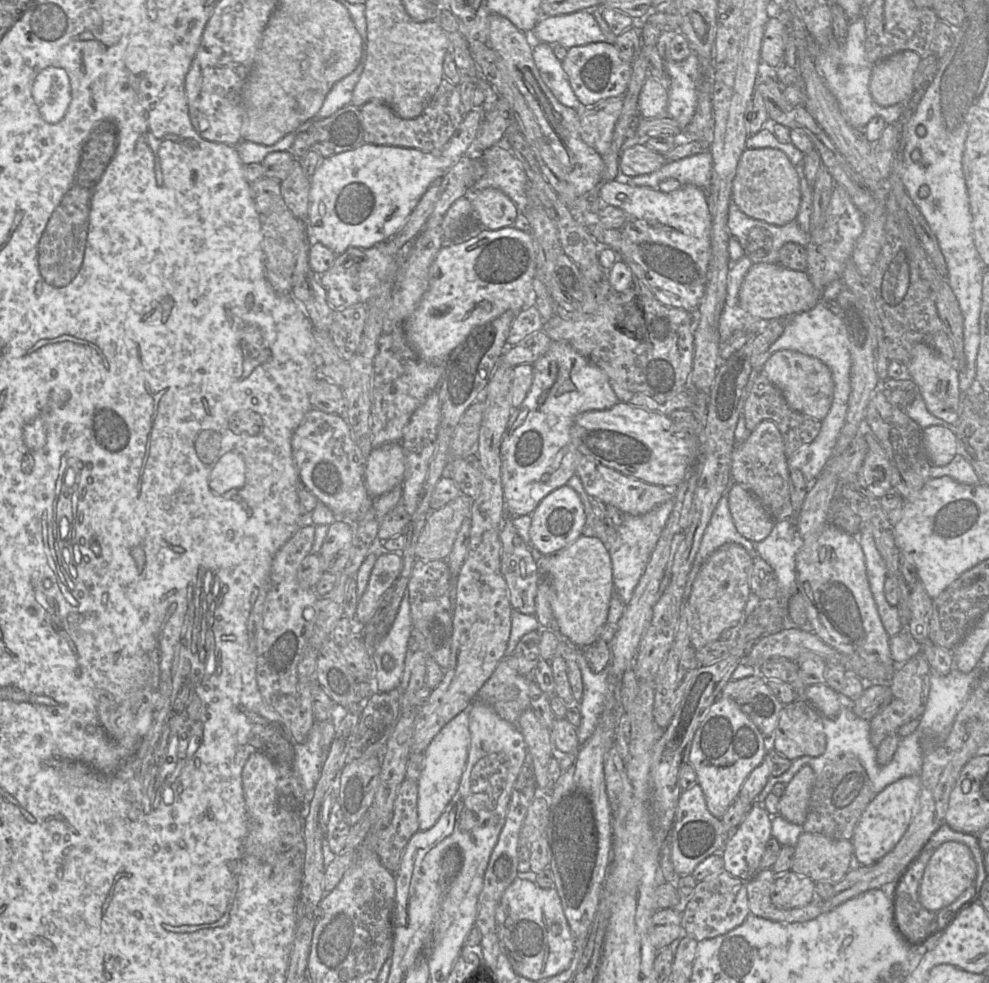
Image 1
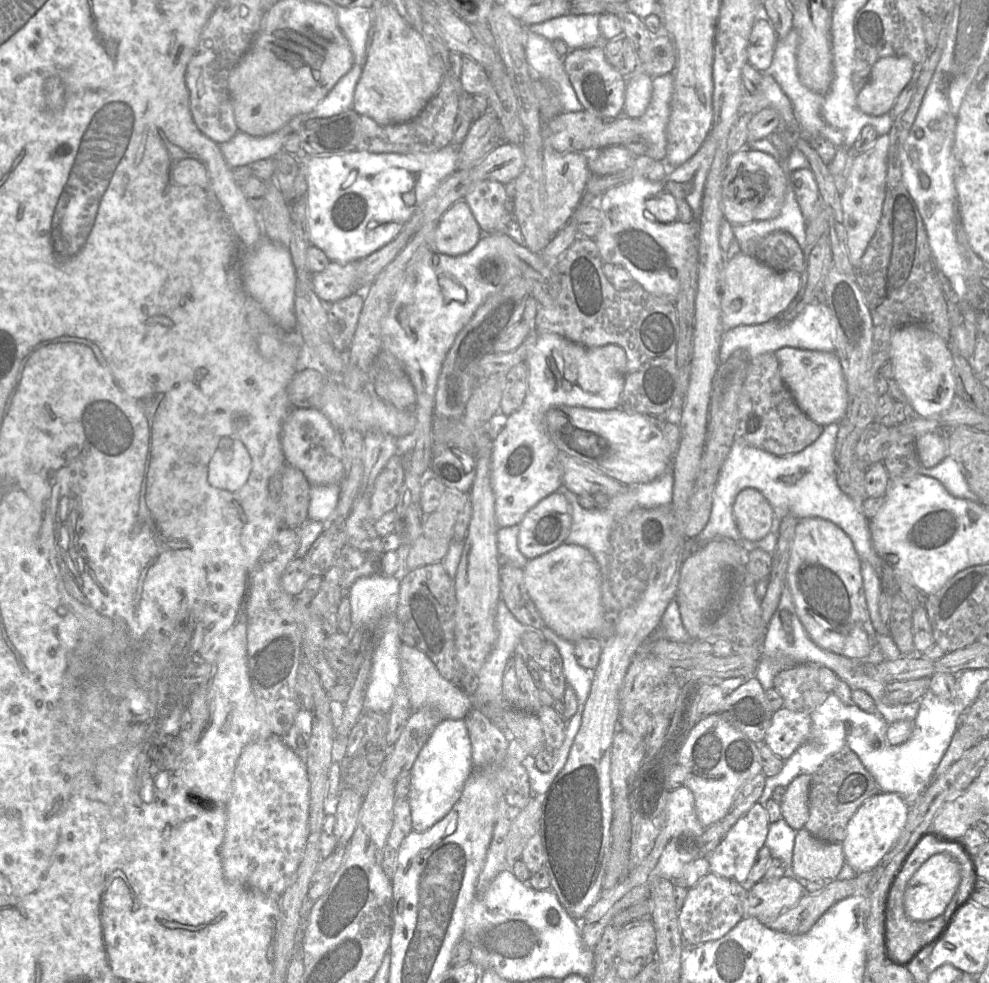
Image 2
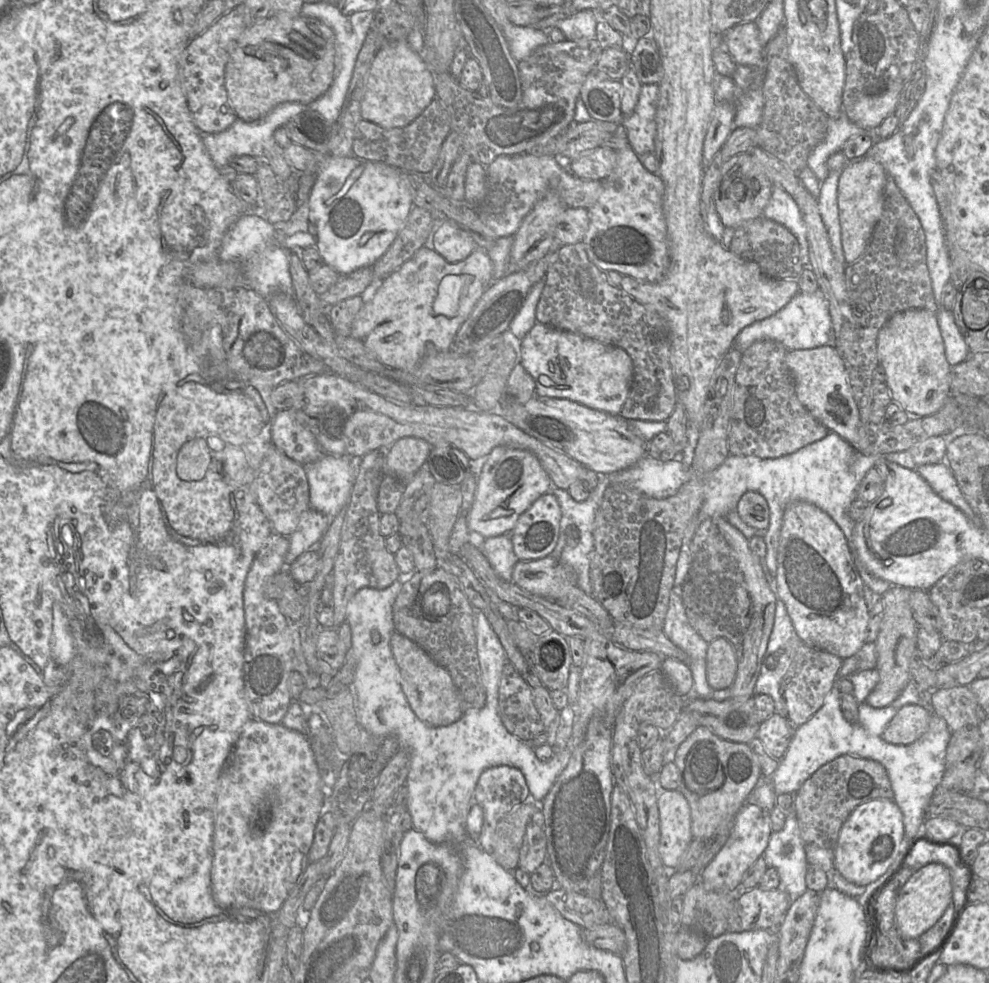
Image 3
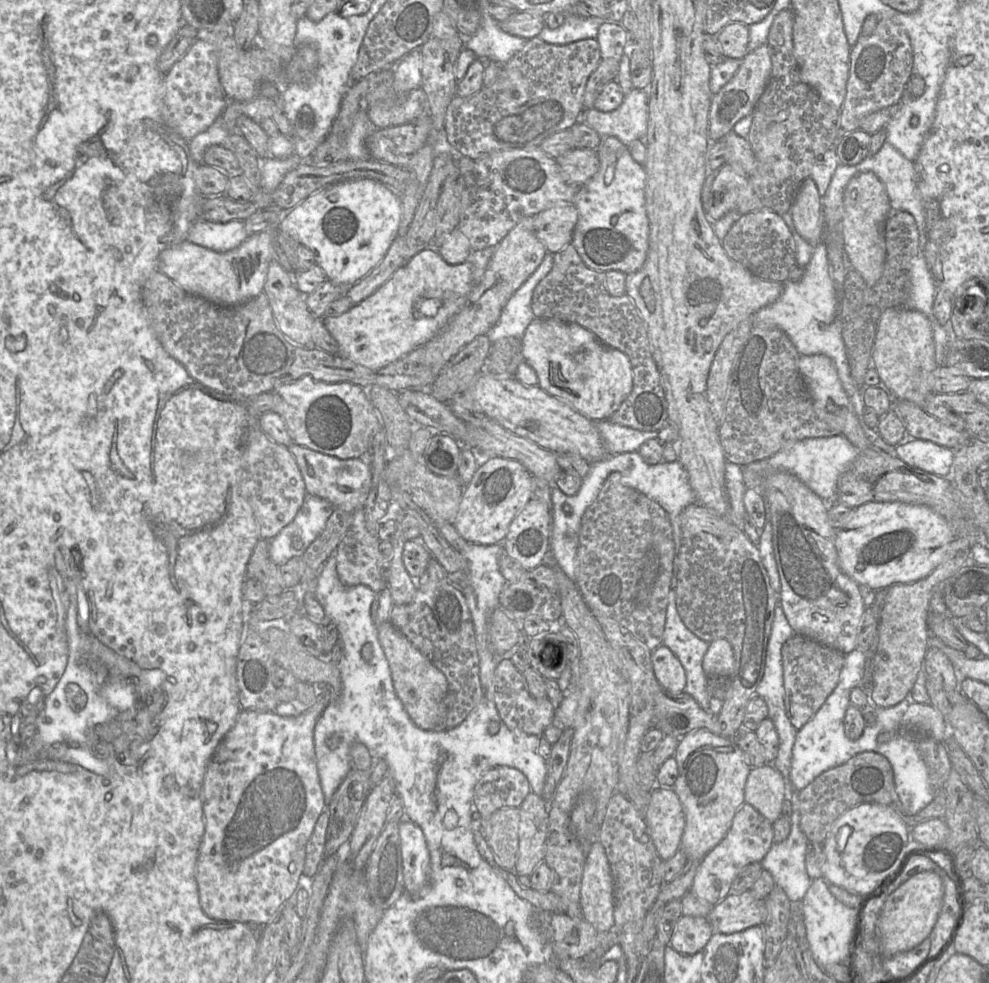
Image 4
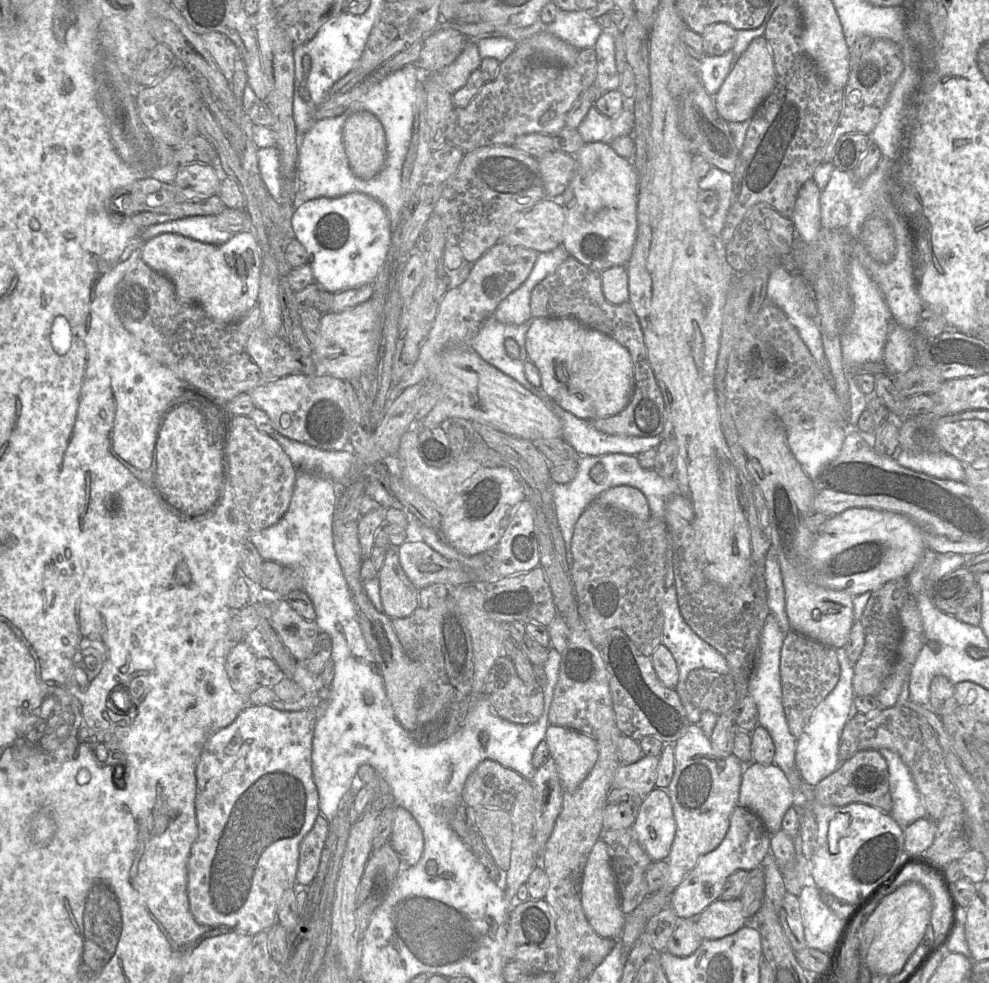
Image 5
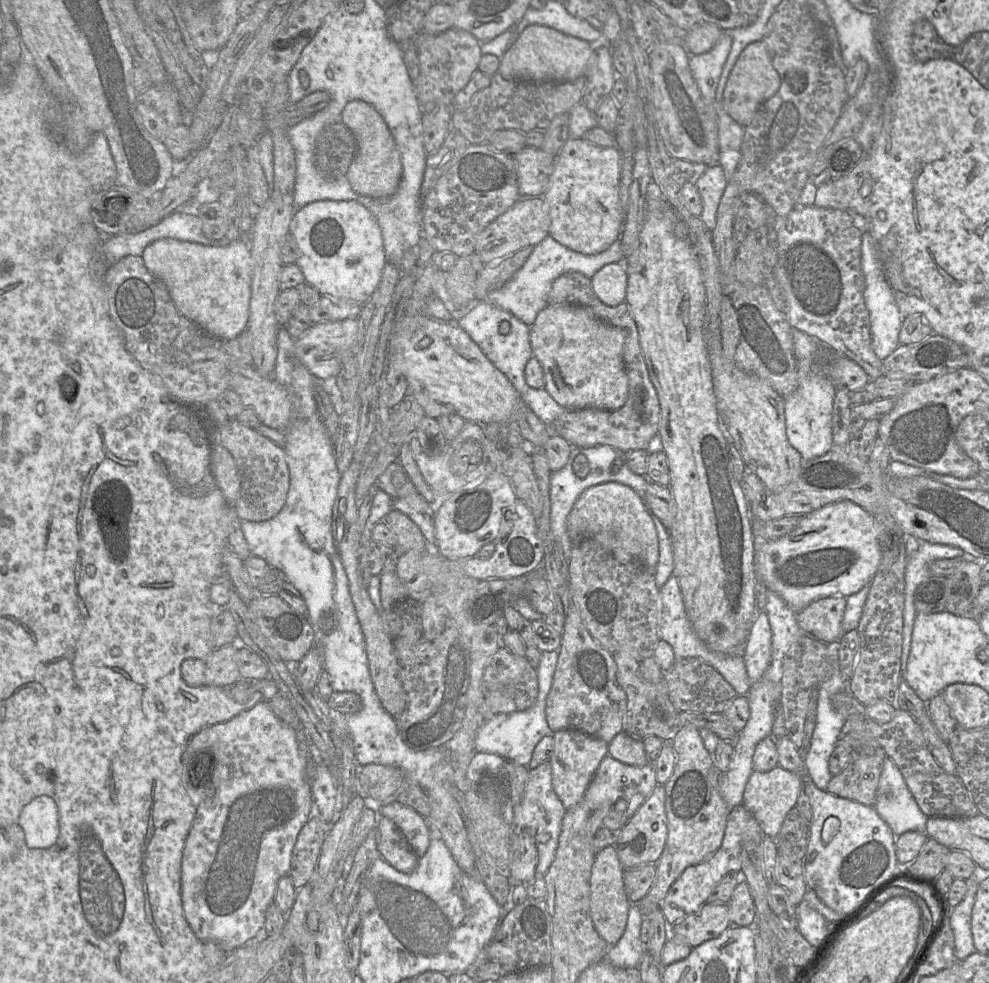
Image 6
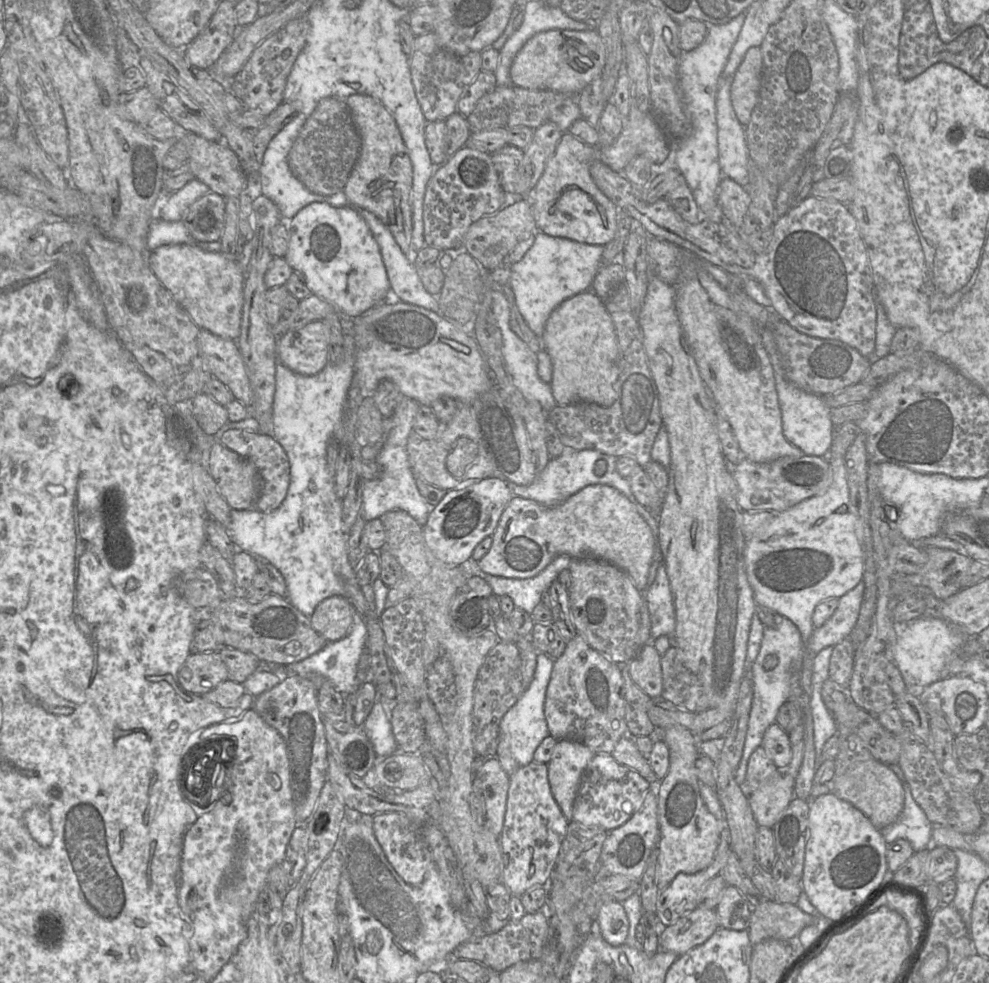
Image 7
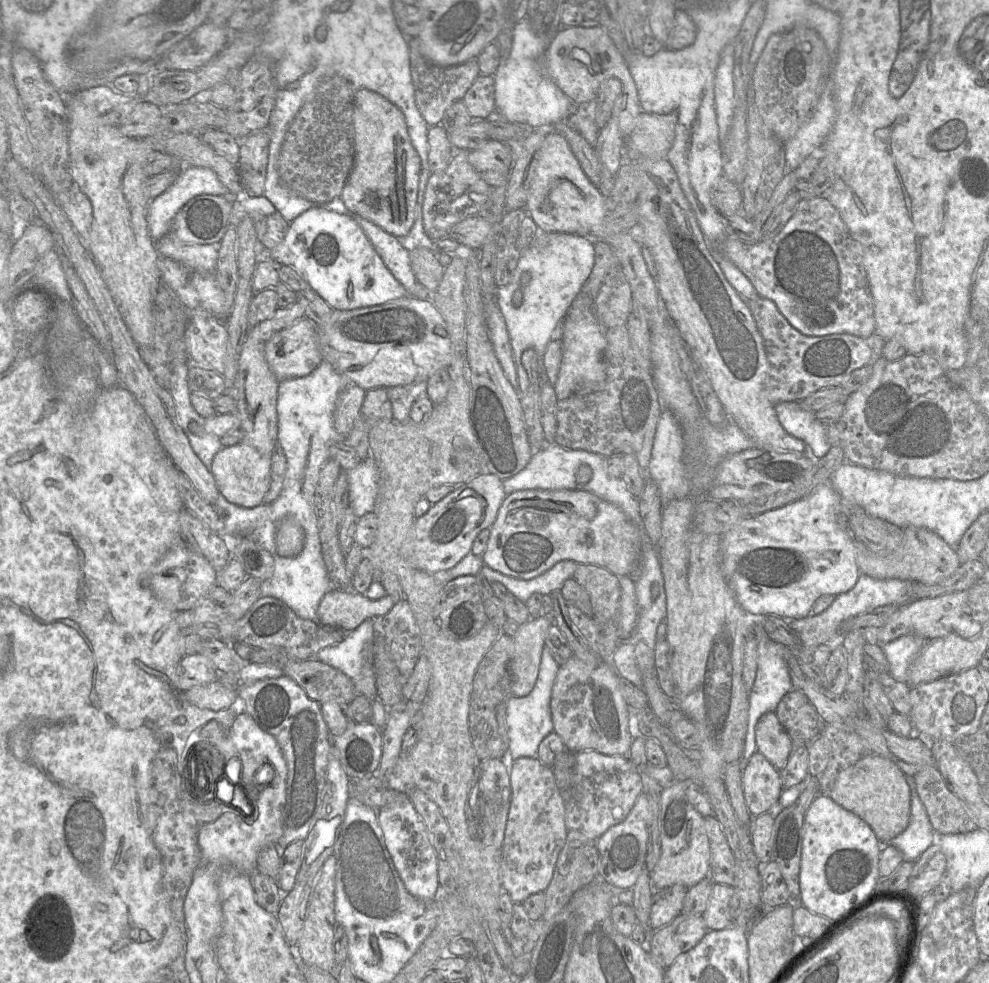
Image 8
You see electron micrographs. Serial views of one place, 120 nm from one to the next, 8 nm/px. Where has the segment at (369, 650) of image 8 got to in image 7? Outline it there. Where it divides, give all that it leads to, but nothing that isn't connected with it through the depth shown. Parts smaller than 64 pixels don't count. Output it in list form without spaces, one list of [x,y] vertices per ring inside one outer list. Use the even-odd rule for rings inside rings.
[[[356,612],[350,632],[340,640],[328,642],[323,649],[308,658],[286,665],[291,674],[315,674],[329,681],[334,688],[344,694],[354,693],[360,686],[357,679],[357,669],[360,656],[366,645],[367,628],[364,619]]]

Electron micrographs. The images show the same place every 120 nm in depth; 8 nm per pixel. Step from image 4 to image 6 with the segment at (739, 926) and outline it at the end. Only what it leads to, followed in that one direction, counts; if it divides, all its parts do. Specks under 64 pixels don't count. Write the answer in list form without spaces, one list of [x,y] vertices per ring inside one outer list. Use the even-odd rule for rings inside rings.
[[[705,903],[697,912],[676,922],[669,933],[674,940],[695,948],[718,937],[731,925],[728,904]]]

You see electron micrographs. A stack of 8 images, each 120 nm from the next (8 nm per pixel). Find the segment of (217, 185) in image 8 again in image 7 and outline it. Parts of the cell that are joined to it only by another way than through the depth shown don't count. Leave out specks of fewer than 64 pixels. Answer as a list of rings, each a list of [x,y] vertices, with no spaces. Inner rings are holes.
[[[195,178],[181,189],[171,193],[163,208],[158,207],[155,219],[171,222],[180,221],[197,199],[210,192],[210,188],[206,184]]]

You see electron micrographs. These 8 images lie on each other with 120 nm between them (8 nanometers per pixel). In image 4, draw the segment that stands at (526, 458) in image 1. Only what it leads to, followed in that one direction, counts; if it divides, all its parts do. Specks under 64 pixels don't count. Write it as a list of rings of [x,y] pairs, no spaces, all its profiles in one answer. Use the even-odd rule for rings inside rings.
[[[535,318],[527,327],[521,343],[524,362],[535,370],[540,388],[565,401],[591,421],[609,420],[633,390],[633,371],[627,355],[605,345],[593,332],[578,324]],[[493,456],[476,470],[464,488],[455,529],[469,543],[503,544],[512,520],[533,496],[533,475],[517,460]]]

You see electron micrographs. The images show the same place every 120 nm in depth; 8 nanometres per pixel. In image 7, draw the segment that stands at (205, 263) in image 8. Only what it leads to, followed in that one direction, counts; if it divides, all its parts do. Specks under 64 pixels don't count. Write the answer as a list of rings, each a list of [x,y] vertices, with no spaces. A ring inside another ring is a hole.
[[[154,219],[148,230],[146,246],[152,251],[164,245],[192,245],[208,252],[220,252],[221,242],[201,242],[196,240],[188,231],[185,223],[180,221],[165,221]]]

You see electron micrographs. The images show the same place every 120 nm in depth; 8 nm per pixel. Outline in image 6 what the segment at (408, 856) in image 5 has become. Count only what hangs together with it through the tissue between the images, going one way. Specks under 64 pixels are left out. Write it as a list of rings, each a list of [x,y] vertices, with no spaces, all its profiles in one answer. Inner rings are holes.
[[[392,801],[380,806],[379,815],[394,822],[419,859],[427,853],[432,832],[427,820],[414,809],[400,802]]]

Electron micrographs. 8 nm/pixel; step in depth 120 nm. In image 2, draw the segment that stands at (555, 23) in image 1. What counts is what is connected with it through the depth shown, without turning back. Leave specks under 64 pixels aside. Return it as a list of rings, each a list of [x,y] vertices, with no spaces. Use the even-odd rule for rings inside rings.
[[[567,13],[541,23],[526,26],[531,32],[550,41],[562,39],[569,49],[603,45],[599,31],[599,15]]]

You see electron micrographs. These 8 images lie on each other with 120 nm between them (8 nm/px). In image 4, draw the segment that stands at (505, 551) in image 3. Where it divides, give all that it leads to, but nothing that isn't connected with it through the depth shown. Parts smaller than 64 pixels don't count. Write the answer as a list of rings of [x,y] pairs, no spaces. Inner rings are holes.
[[[468,543],[460,553],[466,560],[468,587],[476,594],[478,607],[495,610],[507,583],[499,570],[499,559],[505,553],[503,545]]]

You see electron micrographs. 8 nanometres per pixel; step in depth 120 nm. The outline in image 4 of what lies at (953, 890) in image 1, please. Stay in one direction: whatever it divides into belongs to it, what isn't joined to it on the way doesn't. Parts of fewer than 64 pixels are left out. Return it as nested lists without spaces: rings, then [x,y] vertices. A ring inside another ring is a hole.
[[[935,871],[914,875],[890,894],[878,918],[881,955],[890,957],[911,950],[929,937],[938,919],[943,895],[943,882]]]

